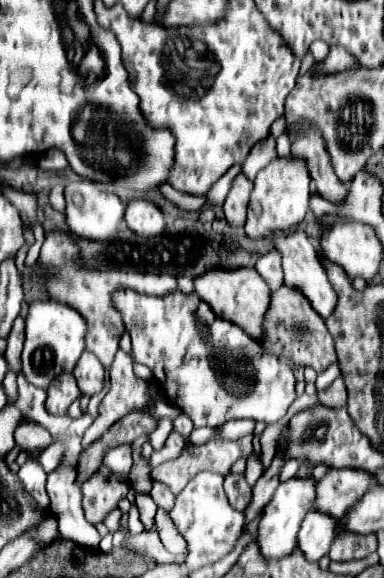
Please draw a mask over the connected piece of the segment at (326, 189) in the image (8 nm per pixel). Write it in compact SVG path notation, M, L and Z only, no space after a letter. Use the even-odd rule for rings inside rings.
M314 128L306 130L298 140L292 142L292 154L298 158L306 158L310 178L316 184L316 192L324 200L332 204L342 204L346 200L348 188L336 178L330 166L330 156L326 152L324 140Z

